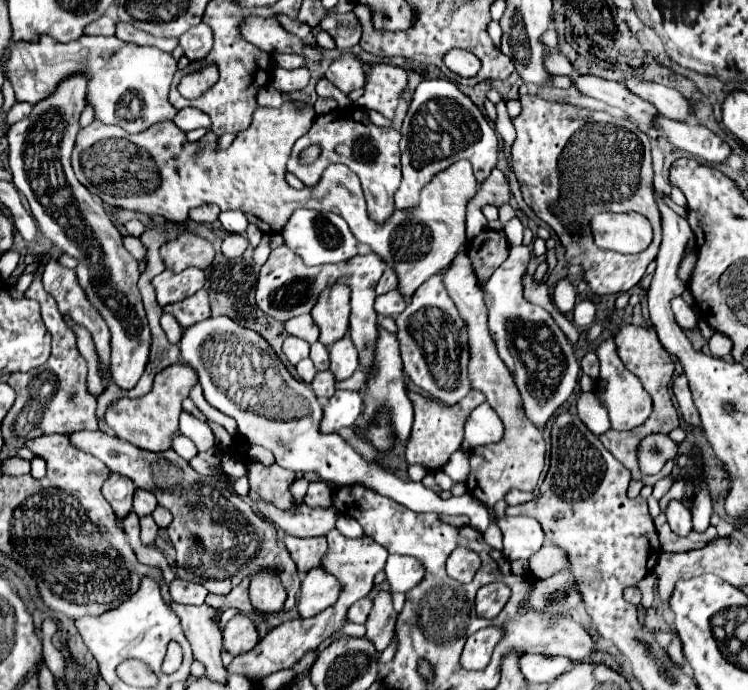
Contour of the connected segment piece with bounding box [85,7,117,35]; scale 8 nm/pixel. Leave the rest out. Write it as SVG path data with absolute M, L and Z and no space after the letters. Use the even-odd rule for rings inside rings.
M113 7L113 9L109 9L109 13L105 17L99 17L97 21L93 21L93 25L87 25L85 33L87 35L113 35L115 23L117 23L117 11Z

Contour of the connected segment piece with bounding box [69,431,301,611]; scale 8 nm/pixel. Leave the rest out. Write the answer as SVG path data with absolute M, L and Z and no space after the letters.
M75 431L69 435L69 441L77 449L101 459L109 471L129 477L139 489L149 489L159 505L171 511L173 523L167 527L167 533L177 551L177 575L181 579L201 583L207 591L225 595L237 587L243 577L251 577L257 569L271 567L279 573L287 589L285 611L295 605L301 585L297 565L293 565L285 545L279 547L273 523L257 515L251 505L223 481L195 473L189 463L171 449L151 453L101 431Z

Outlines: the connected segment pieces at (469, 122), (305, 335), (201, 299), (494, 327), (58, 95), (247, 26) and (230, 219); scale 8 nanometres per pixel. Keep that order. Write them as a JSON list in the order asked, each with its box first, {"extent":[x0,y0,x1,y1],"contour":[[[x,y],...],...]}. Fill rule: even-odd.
[{"extent":[395,79,499,209],"contour":[[[431,79],[419,83],[403,121],[401,135],[403,179],[399,191],[395,193],[395,209],[409,209],[411,205],[419,205],[421,189],[439,171],[459,159],[471,161],[477,183],[481,183],[497,163],[499,143],[493,125],[483,117],[483,113],[469,97],[465,97],[459,87],[447,79]]]},{"extent":[285,313,319,343],"contour":[[[309,313],[305,315],[299,315],[299,317],[293,317],[285,323],[285,329],[289,335],[295,335],[295,337],[301,337],[309,343],[315,343],[319,339],[319,327],[315,325],[313,317]]]},{"extent":[163,289,211,327],"contour":[[[201,289],[197,291],[195,295],[183,299],[183,301],[177,301],[177,303],[169,303],[163,307],[165,313],[171,313],[181,327],[189,327],[189,325],[195,325],[197,321],[203,321],[211,315],[209,311],[209,299],[207,299],[207,291]]]},{"extent":[483,245,579,429],"contour":[[[527,245],[511,247],[507,261],[495,269],[491,279],[483,285],[485,305],[489,309],[489,331],[497,345],[499,357],[511,371],[517,389],[523,399],[523,409],[529,421],[543,429],[553,413],[569,399],[577,385],[579,363],[573,355],[573,347],[565,333],[553,321],[553,317],[525,301],[521,289],[521,275],[531,259],[531,249]]]},{"extent":[7,73,151,389],"contour":[[[81,73],[65,77],[49,97],[33,105],[27,119],[11,125],[7,131],[9,165],[13,183],[27,197],[41,233],[67,255],[79,259],[77,279],[111,331],[111,379],[119,387],[131,389],[143,375],[151,351],[151,329],[137,289],[137,261],[123,247],[121,233],[107,217],[103,205],[93,201],[69,163],[79,131],[79,115],[85,107],[87,83]]]},{"extent":[241,17,321,61],"contour":[[[245,17],[241,21],[241,35],[245,41],[257,45],[261,51],[275,55],[275,53],[297,53],[305,55],[311,61],[321,59],[321,51],[315,47],[305,47],[305,43],[291,33],[287,33],[277,21],[265,17]]]},{"extent":[219,211,247,233],"contour":[[[221,211],[219,221],[227,233],[245,233],[247,229],[247,219],[241,211]]]}]

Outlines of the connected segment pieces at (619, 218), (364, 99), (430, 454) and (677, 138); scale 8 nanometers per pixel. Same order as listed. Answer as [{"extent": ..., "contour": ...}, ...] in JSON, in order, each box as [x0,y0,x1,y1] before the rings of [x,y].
[{"extent":[589,213,651,253],"contour":[[[597,213],[589,221],[593,243],[617,253],[639,253],[651,243],[651,225],[639,213]]]},{"extent":[359,61,409,121],"contour":[[[377,61],[369,63],[365,79],[365,93],[359,97],[359,107],[375,109],[393,121],[399,99],[409,85],[407,71],[395,63]]]},{"extent":[405,389,485,471],"contour":[[[407,389],[407,395],[415,407],[415,421],[413,421],[413,431],[411,431],[409,443],[407,443],[405,459],[409,465],[423,465],[427,471],[439,471],[449,461],[449,457],[461,447],[465,421],[469,417],[469,413],[485,401],[485,397],[481,393],[469,393],[461,403],[447,407],[433,397],[425,397],[425,395],[419,395],[409,389]]]},{"extent":[655,117,731,163],"contour":[[[657,117],[655,125],[661,135],[675,147],[691,153],[691,157],[699,157],[707,163],[725,163],[731,155],[731,147],[703,125],[687,125],[665,117]]]}]

